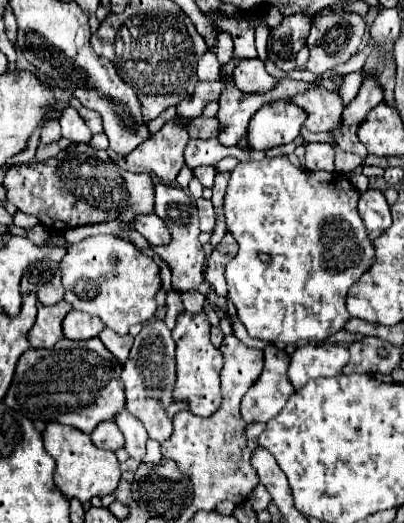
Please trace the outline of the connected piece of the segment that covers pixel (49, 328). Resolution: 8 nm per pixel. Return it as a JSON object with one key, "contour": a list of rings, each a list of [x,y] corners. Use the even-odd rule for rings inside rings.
{"contour":[[[59,301],[57,305],[45,307],[41,303],[37,303],[37,321],[29,331],[29,343],[33,349],[53,349],[57,341],[63,339],[63,331],[61,331],[61,323],[65,319],[65,315],[71,311],[71,305],[67,305],[67,301]]]}

